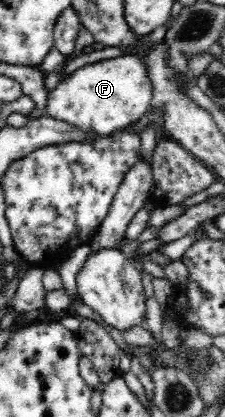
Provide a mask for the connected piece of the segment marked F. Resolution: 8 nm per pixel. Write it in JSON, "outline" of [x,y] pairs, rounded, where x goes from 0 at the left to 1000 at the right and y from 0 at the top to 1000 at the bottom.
{"outline":[[[600,127],[529,137],[458,141],[391,151],[280,185],[240,218],[213,225],[200,273],[333,297],[369,314],[413,314],[440,324],[476,324],[529,314],[596,295],[653,261],[680,240],[680,199],[662,185],[662,161],[636,137]]]}

